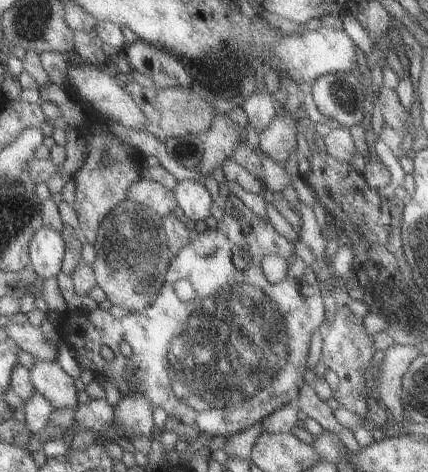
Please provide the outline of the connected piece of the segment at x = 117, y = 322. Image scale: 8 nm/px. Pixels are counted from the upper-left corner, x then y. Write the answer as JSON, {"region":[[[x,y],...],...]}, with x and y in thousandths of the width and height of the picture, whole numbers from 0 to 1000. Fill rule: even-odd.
{"region":[[[537,411],[523,426],[519,462],[507,466],[505,479],[486,481],[472,496],[442,506],[400,551],[364,631],[336,655],[280,674],[262,674],[252,659],[229,650],[206,665],[154,655],[138,669],[138,710],[187,784],[206,782],[222,797],[231,792],[262,805],[280,839],[308,826],[329,831],[360,867],[379,864],[390,881],[407,883],[423,900],[446,903],[458,919],[488,919],[493,926],[528,928],[565,915],[654,860],[685,852],[708,811],[724,712],[755,686],[757,644],[745,593],[731,572],[685,536],[682,513],[654,500],[624,464],[589,453],[554,415]],[[547,530],[579,538],[584,551],[575,572],[547,568]],[[626,538],[647,538],[673,551],[668,585],[640,602],[626,600],[607,572],[607,555]],[[418,589],[439,593],[453,631],[418,636],[411,629],[402,606]],[[280,725],[304,733],[308,748],[299,758],[280,750]],[[238,733],[262,742],[262,758],[238,758]]]}

